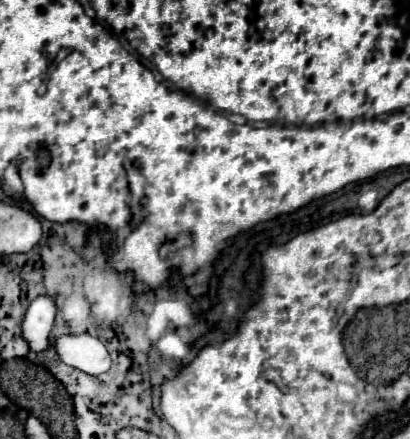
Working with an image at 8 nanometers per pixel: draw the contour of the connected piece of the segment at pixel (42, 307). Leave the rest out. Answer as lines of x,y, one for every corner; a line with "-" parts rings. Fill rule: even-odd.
38,296
26,310
22,322
22,336
32,352
44,352
50,346
50,332
54,326
56,304
48,296

